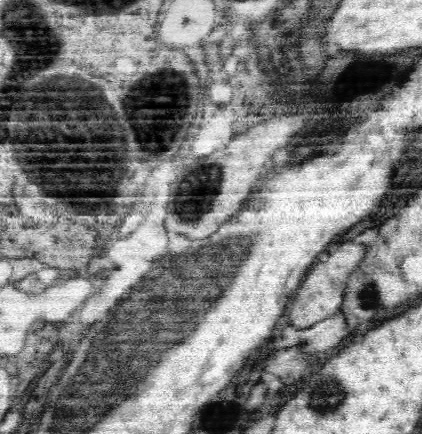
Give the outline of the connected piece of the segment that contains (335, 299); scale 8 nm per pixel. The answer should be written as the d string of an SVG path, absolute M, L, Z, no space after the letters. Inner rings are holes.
M346 240L334 252L330 252L324 262L316 262L310 268L310 272L306 274L300 288L296 290L296 296L294 296L296 302L290 304L292 324L298 328L306 328L306 326L312 326L312 324L332 316L334 312L338 312L342 308L342 296L344 296L346 282L348 282L350 274L356 270L356 266L362 262L364 254L366 254L364 244L356 244L352 240Z

